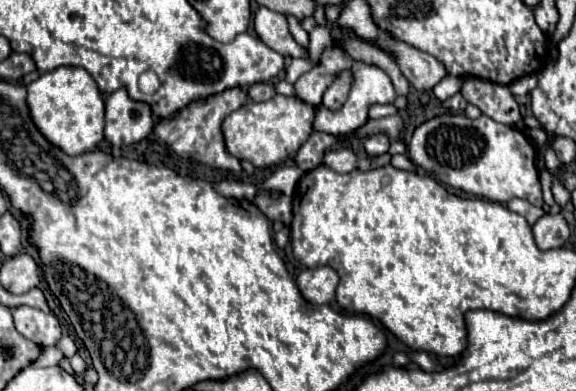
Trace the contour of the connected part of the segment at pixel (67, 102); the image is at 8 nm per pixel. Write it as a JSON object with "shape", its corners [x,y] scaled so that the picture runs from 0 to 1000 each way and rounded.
{"shape":[[[104,169],[90,184],[76,184],[66,205],[49,215],[45,261],[69,343],[122,399],[160,384],[181,353],[181,256],[160,194],[142,174]]]}

